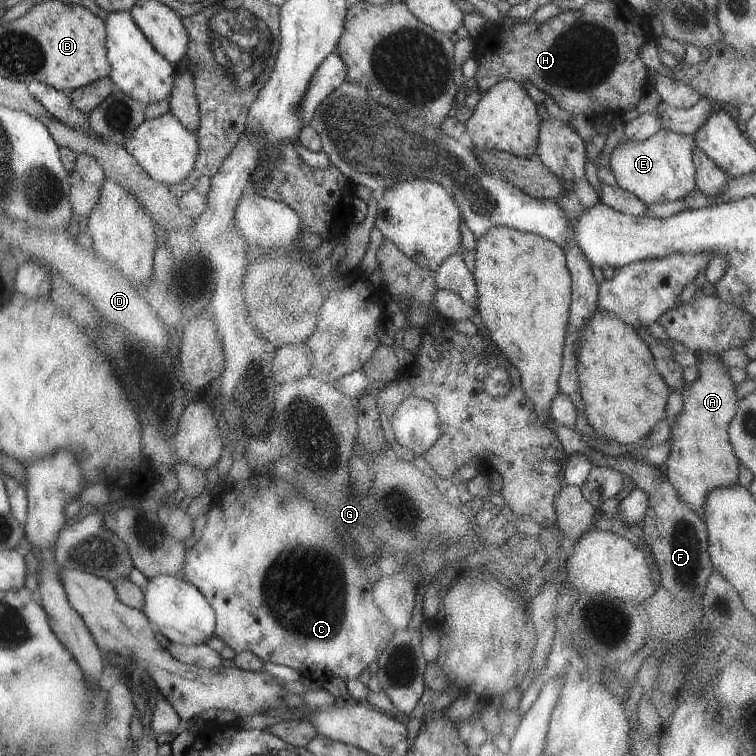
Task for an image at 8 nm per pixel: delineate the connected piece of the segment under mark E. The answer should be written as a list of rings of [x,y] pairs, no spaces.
[[[662,127],[647,140],[628,140],[617,145],[610,154],[610,170],[621,189],[634,194],[646,205],[684,201],[697,190],[695,147],[694,135],[684,135]]]

